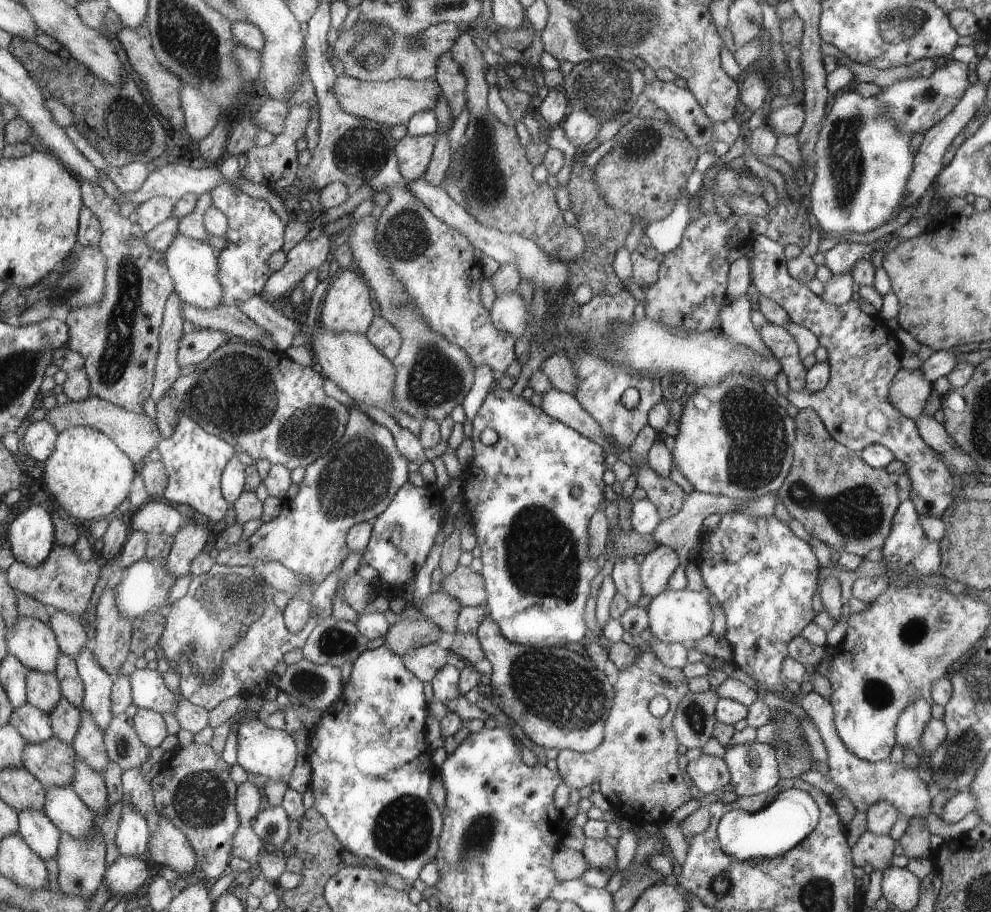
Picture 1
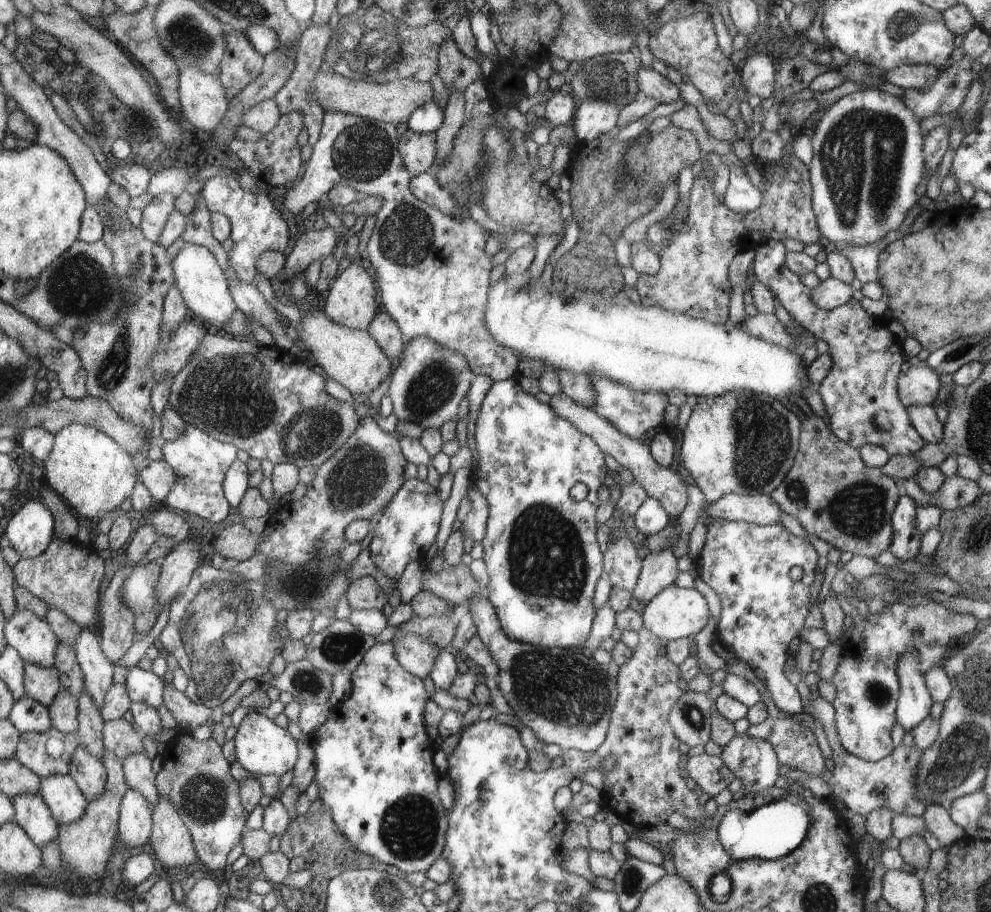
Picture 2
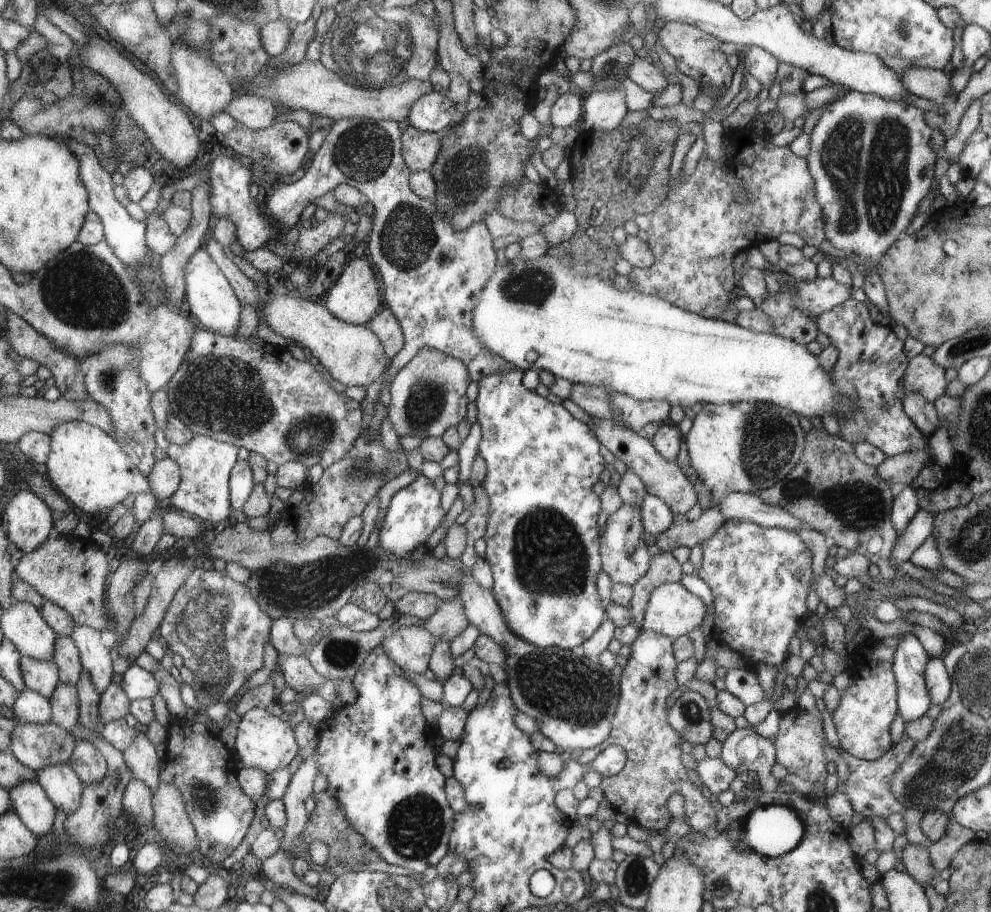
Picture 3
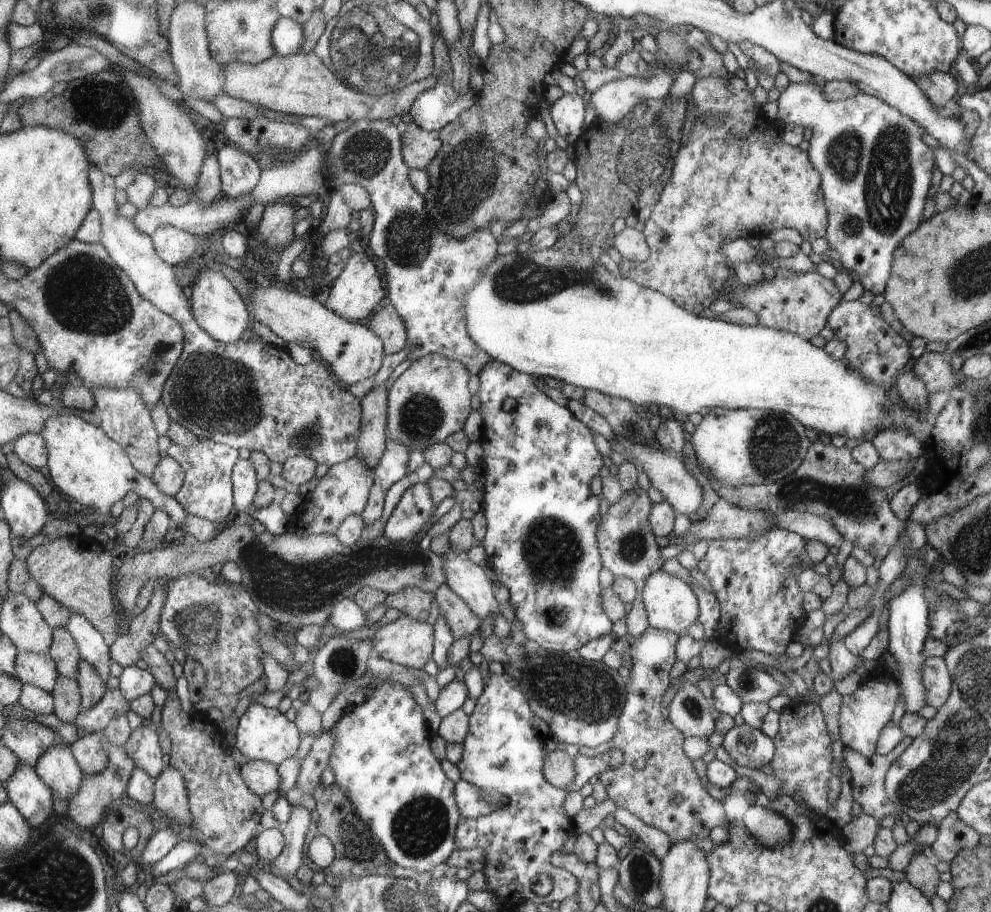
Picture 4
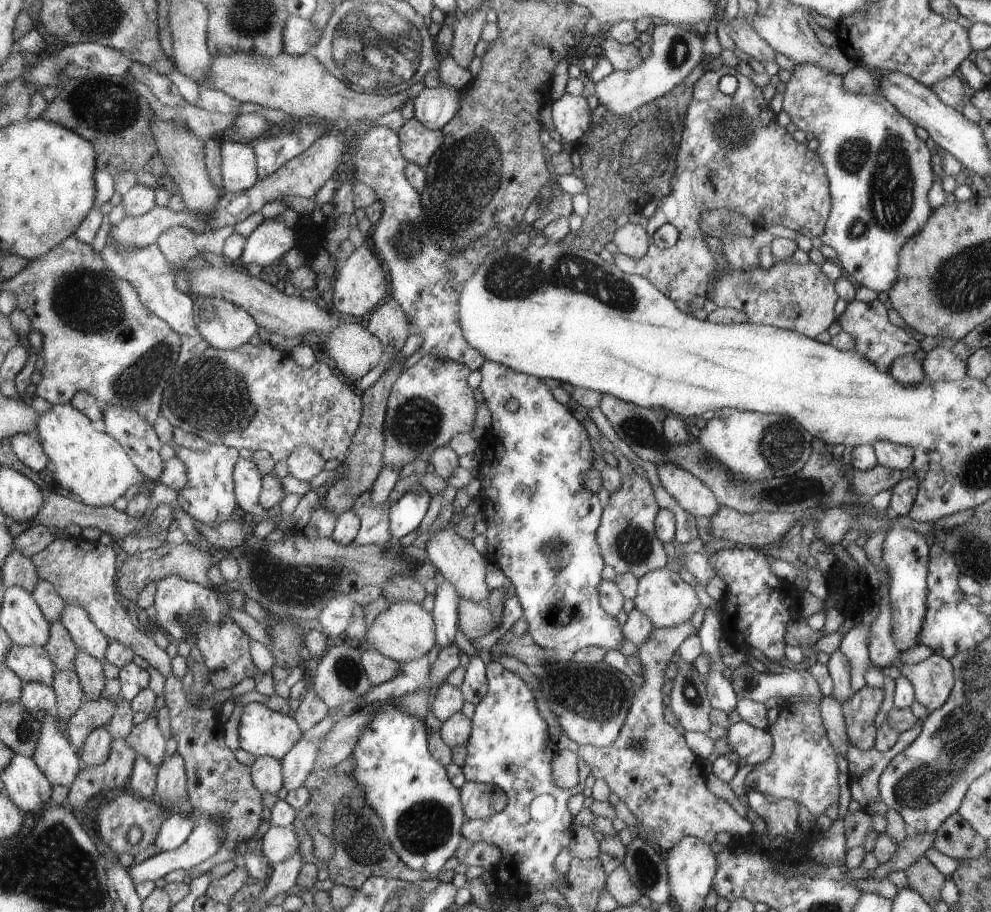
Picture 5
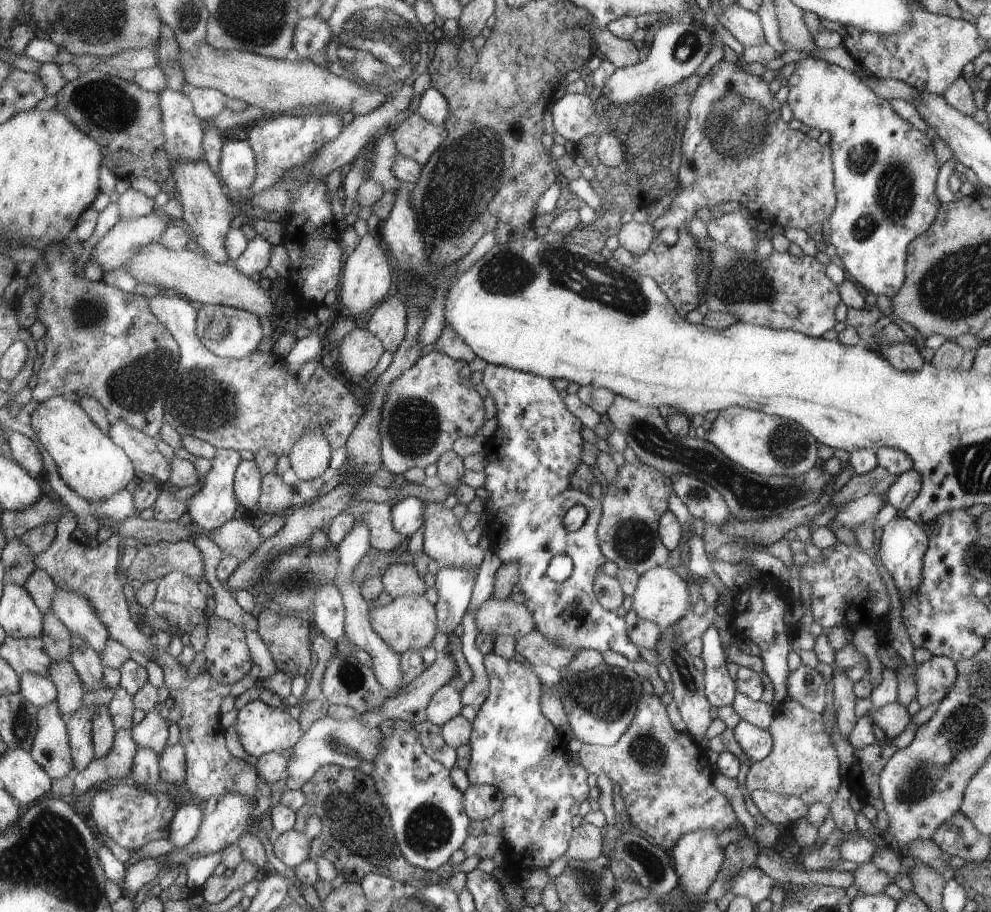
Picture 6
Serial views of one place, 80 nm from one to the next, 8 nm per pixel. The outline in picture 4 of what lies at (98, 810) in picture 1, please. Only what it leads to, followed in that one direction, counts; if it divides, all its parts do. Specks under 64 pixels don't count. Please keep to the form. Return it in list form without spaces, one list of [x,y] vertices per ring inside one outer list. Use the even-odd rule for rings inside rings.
[[[98,733],[96,736],[80,737],[70,745],[71,753],[85,775],[95,775],[107,768],[107,754],[103,749],[106,742],[103,733]]]

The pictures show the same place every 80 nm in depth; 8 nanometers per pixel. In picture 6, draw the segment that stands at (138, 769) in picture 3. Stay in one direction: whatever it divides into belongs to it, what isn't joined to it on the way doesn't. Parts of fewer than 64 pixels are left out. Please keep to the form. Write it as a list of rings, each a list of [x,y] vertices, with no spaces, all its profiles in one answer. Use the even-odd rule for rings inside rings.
[[[160,707],[152,709],[140,723],[131,728],[131,737],[137,747],[156,751],[159,756],[167,747],[169,729],[167,720],[160,715]]]

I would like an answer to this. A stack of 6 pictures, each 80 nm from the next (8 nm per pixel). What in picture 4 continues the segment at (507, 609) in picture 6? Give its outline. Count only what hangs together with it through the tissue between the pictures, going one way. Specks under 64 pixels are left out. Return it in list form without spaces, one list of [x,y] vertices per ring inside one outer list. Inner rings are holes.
[[[443,585],[436,592],[439,616],[446,619],[455,639],[466,635],[478,634],[481,622],[471,608],[448,586]]]

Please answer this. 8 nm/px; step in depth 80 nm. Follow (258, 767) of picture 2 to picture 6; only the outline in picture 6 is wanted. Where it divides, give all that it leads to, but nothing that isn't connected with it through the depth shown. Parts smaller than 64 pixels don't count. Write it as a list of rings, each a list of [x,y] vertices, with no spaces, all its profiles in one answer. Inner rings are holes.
[[[260,700],[252,701],[238,711],[234,728],[245,752],[257,758],[272,751],[286,755],[287,750],[303,738],[300,723],[290,716],[288,709],[279,711]]]

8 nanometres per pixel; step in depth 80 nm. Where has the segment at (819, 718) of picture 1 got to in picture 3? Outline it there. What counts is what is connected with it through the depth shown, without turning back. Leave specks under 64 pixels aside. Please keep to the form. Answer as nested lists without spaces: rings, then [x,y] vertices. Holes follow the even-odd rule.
[[[912,739],[901,740],[897,744],[893,744],[892,748],[880,758],[873,761],[867,761],[864,759],[856,758],[851,754],[848,754],[840,746],[836,749],[838,754],[840,754],[843,761],[848,765],[850,774],[846,780],[841,780],[839,778],[838,786],[836,788],[836,793],[844,793],[846,798],[850,800],[850,805],[852,805],[852,810],[856,814],[862,814],[865,818],[870,819],[871,817],[879,816],[881,818],[887,819],[890,814],[899,812],[903,815],[907,831],[905,835],[914,844],[919,844],[928,848],[928,837],[924,836],[925,832],[920,830],[919,822],[923,816],[923,812],[920,812],[917,808],[907,807],[902,804],[891,789],[891,782],[894,773],[900,768],[900,765],[912,754],[915,749],[915,742]]]

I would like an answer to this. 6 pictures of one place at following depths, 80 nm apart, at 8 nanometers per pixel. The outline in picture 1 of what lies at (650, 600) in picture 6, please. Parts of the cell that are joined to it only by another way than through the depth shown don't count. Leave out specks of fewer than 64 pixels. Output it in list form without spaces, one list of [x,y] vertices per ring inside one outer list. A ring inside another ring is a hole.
[[[666,590],[654,596],[646,610],[652,635],[664,643],[692,645],[700,641],[712,630],[712,610],[706,600],[706,592],[685,590]]]

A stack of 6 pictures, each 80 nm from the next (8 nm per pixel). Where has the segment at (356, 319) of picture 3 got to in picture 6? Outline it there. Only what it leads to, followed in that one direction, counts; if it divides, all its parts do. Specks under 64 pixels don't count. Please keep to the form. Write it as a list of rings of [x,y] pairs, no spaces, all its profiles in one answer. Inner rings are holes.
[[[374,232],[364,235],[352,254],[344,261],[344,274],[341,286],[338,288],[338,302],[342,302],[352,315],[362,314],[386,300],[392,286],[392,266],[389,256],[382,250],[380,242],[374,240]]]

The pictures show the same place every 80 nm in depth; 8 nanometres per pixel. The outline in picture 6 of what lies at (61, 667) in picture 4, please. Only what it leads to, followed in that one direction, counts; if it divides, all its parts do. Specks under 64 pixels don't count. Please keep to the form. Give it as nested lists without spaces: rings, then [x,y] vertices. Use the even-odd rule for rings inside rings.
[[[52,612],[44,613],[44,626],[45,634],[41,637],[41,641],[51,657],[51,662],[55,664],[69,662],[73,645],[71,632]]]

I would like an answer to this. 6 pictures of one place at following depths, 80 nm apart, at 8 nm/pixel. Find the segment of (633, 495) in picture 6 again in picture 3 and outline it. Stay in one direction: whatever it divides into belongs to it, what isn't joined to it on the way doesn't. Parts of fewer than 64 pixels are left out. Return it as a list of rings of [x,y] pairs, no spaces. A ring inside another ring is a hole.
[[[623,505],[607,518],[607,527],[601,530],[603,535],[602,567],[610,576],[613,583],[634,586],[639,578],[642,578],[650,569],[652,558],[647,552],[641,536],[646,533],[642,524],[642,511],[640,507]]]

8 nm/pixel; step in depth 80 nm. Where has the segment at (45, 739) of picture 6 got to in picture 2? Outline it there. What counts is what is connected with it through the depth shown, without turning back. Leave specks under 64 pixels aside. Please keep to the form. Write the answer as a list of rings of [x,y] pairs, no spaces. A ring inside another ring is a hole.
[[[50,774],[48,778],[40,778],[39,792],[60,825],[78,822],[87,810],[87,798],[70,774]]]

